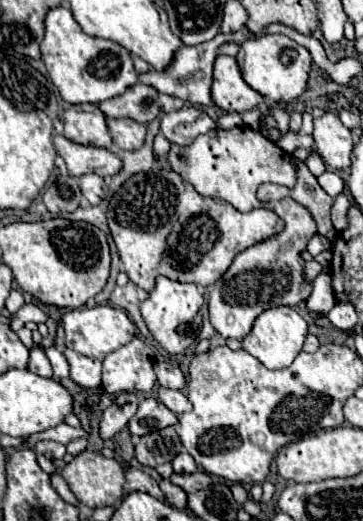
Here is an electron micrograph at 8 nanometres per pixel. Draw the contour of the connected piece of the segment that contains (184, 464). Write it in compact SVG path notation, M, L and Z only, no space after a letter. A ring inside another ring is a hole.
M181 452L173 460L173 470L177 474L191 474L191 472L197 470L197 464L195 464L195 460L187 452Z

